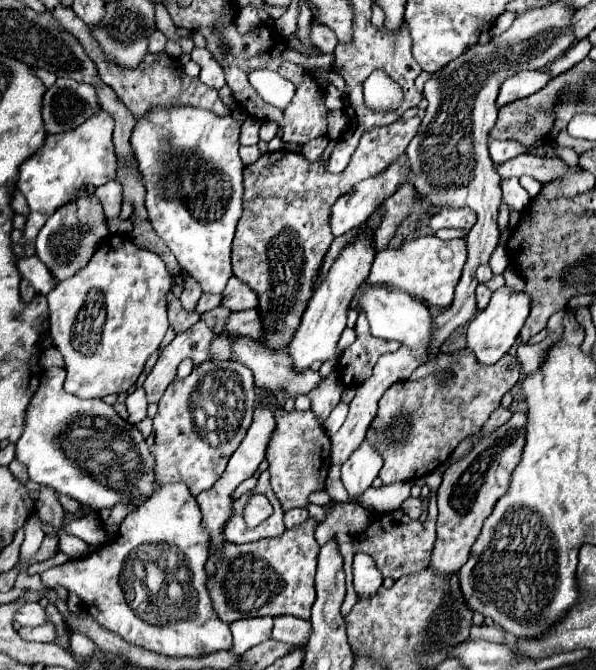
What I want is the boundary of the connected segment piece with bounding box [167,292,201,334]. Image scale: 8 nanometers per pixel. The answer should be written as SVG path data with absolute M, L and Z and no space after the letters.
M169 292L167 294L167 308L169 308L169 322L171 322L171 328L179 334L179 332L185 332L189 326L193 326L199 318L201 318L201 314L197 314L197 312L185 312L183 310L183 306L181 306L181 302L179 302L179 298L173 294L173 292Z

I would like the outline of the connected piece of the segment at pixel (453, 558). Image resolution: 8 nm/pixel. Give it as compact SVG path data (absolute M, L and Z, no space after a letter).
M515 412L509 422L499 426L495 432L481 436L475 446L455 460L443 474L443 482L437 492L439 520L437 540L431 556L431 568L441 574L453 574L469 558L471 546L475 544L483 520L493 512L497 500L507 494L511 474L521 460L521 452L527 436L527 414Z

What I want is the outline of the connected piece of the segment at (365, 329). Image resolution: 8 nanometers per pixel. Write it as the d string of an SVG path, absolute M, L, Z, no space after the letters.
M365 312L359 314L355 332L357 332L357 340L347 350L343 350L337 362L337 374L347 386L357 386L365 382L371 376L377 358L387 352L395 352L399 348L399 342L381 340L371 334Z

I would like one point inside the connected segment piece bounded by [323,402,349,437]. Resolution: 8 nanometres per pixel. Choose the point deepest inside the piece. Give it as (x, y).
(338, 415)

